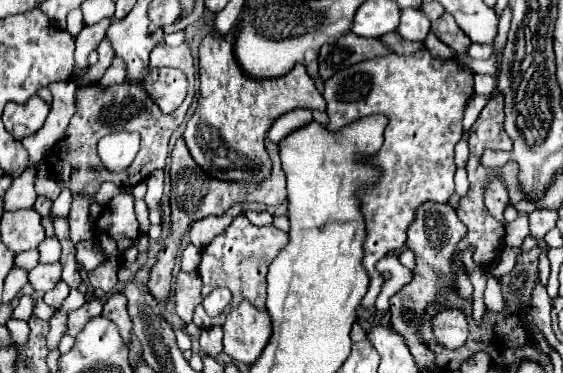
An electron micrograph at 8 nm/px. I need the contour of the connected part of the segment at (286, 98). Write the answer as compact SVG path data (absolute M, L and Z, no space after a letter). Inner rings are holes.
M232 27L230 33L222 35L216 29L212 29L200 43L200 91L198 91L198 105L194 113L188 119L184 141L194 157L194 161L212 177L216 179L228 179L228 181L262 181L270 175L270 157L264 149L264 135L270 129L272 121L280 117L286 111L292 111L296 107L308 107L308 109L326 109L326 101L316 89L314 81L306 73L306 67L296 63L286 75L272 77L272 79L254 79L244 73L244 69L238 65L234 57L234 43L236 43L236 29Z

